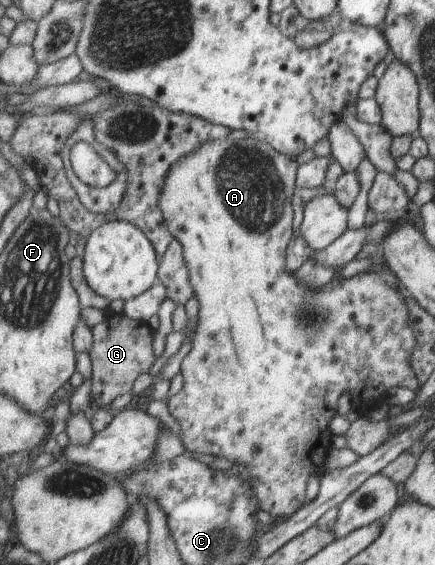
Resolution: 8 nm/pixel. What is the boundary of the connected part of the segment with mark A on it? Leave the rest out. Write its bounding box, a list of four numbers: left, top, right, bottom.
[160,132,417,520]

